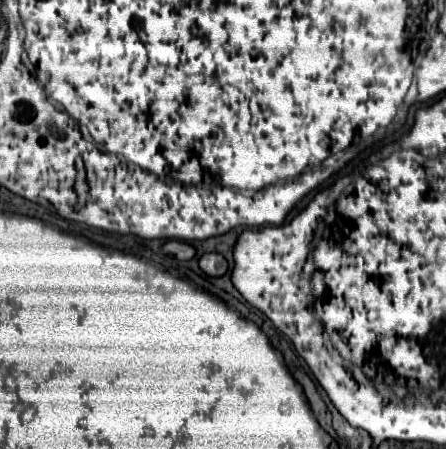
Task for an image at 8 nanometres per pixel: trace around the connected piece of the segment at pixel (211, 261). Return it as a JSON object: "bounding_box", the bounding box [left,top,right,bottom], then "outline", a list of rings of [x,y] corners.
{"bounding_box":[200,253,228,277],"outline":[[[206,253],[200,257],[200,267],[212,277],[222,277],[228,271],[228,261],[220,253]]]}

